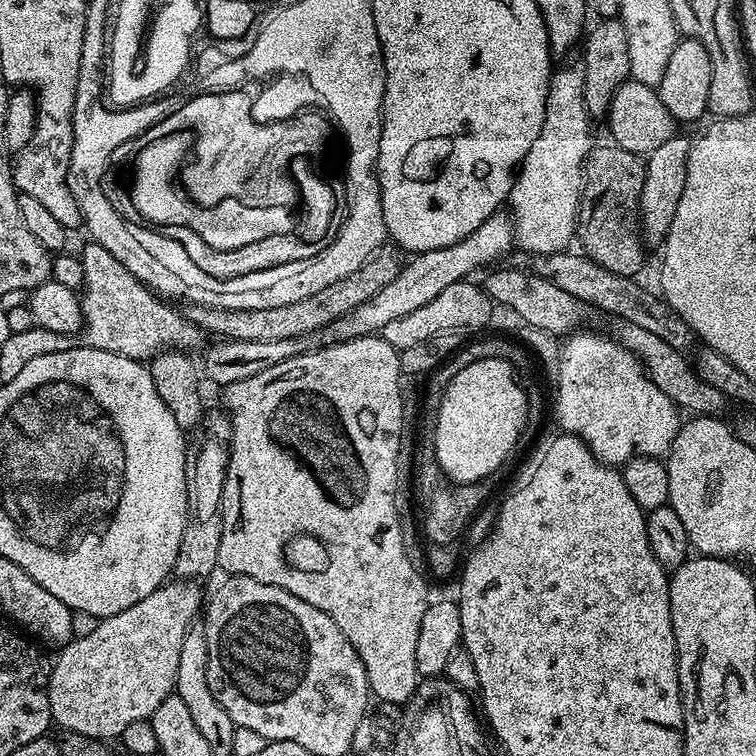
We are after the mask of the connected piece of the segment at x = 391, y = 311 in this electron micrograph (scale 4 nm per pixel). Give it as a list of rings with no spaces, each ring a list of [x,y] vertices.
[[[507,211],[495,212],[490,218],[486,218],[486,222],[482,222],[482,226],[478,226],[478,230],[474,230],[474,234],[466,234],[466,238],[454,242],[454,246],[446,246],[438,250],[426,250],[413,255],[409,259],[412,261],[409,264],[407,261],[401,267],[399,274],[394,278],[394,282],[390,282],[390,286],[378,290],[378,294],[374,294],[374,298],[370,298],[370,302],[362,302],[362,306],[358,306],[356,310],[350,310],[350,314],[346,314],[346,318],[338,318],[338,322],[330,322],[330,326],[325,328],[322,333],[323,339],[326,338],[325,341],[328,342],[339,342],[341,340],[353,340],[359,336],[374,336],[383,333],[384,327],[389,322],[394,322],[394,318],[402,318],[413,310],[418,310],[418,306],[426,306],[426,302],[438,298],[438,294],[442,294],[442,290],[446,290],[446,286],[454,286],[460,280],[468,280],[471,277],[471,272],[476,272],[479,268],[485,267],[484,269],[487,269],[492,266],[487,266],[487,264],[502,259],[511,248],[514,248],[513,221]]]

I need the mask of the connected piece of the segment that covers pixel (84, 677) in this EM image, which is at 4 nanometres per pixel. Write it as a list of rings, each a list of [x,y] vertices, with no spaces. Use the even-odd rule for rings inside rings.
[[[166,582],[158,590],[154,590],[154,594],[150,594],[150,598],[142,598],[142,602],[134,602],[134,606],[130,606],[130,610],[122,610],[122,614],[114,614],[113,616],[105,616],[95,626],[94,630],[90,630],[90,634],[85,636],[77,636],[73,638],[63,648],[55,653],[56,664],[51,665],[48,673],[48,697],[50,698],[50,710],[52,711],[52,719],[65,732],[77,732],[78,734],[90,734],[90,738],[98,738],[105,742],[115,741],[122,734],[122,730],[126,730],[126,726],[130,726],[130,722],[138,722],[151,718],[154,710],[158,710],[158,706],[162,706],[162,702],[167,696],[173,695],[176,686],[176,675],[178,674],[178,658],[182,651],[182,638],[186,638],[189,628],[193,627],[192,620],[201,615],[202,605],[205,603],[206,596],[200,593],[200,584],[196,582],[176,582],[180,584],[172,584]]]

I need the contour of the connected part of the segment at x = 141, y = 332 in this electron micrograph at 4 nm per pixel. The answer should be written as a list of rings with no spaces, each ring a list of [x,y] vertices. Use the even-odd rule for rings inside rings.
[[[88,242],[84,249],[79,249],[78,255],[84,275],[80,296],[84,315],[83,347],[148,362],[159,352],[193,350],[206,340],[205,333],[191,324],[183,311],[176,309],[175,312],[167,299],[161,298],[138,277],[130,274],[130,270],[126,270],[126,266],[106,250],[106,246]]]

